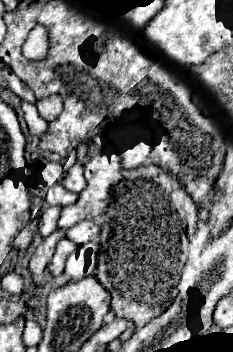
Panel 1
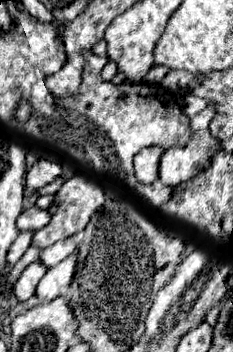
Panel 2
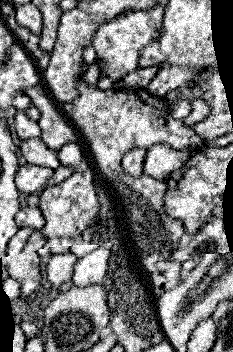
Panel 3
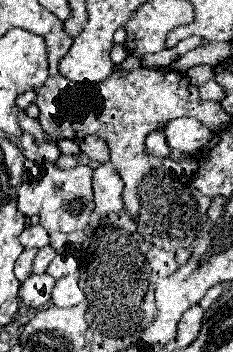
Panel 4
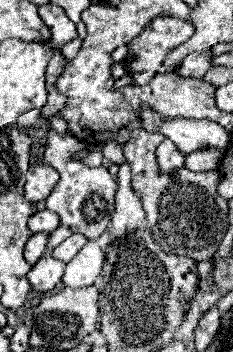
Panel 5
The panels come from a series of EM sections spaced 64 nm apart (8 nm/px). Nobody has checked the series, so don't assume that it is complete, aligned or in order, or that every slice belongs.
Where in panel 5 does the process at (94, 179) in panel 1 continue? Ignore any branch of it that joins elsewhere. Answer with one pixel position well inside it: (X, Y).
(84, 199)

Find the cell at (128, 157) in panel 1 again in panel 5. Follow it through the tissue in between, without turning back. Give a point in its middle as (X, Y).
(128, 217)

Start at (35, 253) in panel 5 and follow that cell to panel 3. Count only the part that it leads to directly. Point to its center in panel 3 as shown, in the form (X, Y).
(20, 240)

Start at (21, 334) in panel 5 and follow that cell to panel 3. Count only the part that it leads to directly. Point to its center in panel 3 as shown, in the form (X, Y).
(34, 348)

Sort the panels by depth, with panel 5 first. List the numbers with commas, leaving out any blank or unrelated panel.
5, 4, 3, 2, 1

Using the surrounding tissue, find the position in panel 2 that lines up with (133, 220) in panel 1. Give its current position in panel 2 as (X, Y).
(102, 244)

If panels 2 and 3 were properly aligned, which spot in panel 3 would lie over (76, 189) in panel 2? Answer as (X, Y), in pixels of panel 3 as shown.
(65, 193)

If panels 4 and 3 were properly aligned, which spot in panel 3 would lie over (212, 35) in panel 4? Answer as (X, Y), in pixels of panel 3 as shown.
(188, 56)

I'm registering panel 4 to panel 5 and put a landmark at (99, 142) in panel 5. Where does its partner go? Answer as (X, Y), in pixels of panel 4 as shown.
(83, 136)

